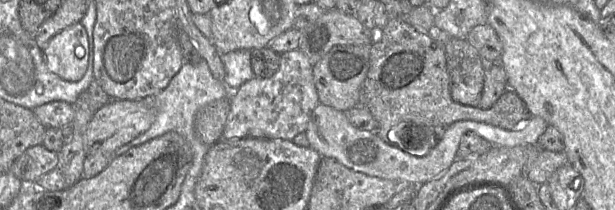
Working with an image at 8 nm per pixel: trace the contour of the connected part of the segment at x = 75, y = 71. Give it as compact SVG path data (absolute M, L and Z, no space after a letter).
M78 22L57 33L42 51L48 70L64 80L80 80L88 66L88 36Z

